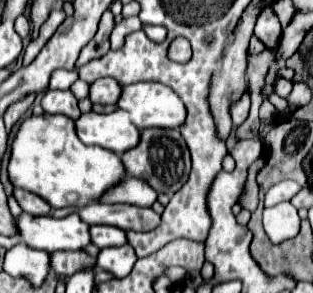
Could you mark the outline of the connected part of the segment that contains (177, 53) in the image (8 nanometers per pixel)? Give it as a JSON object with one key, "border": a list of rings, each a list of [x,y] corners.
{"border":[[[175,37],[169,47],[169,59],[177,63],[187,63],[191,59],[191,45],[185,37]]]}

